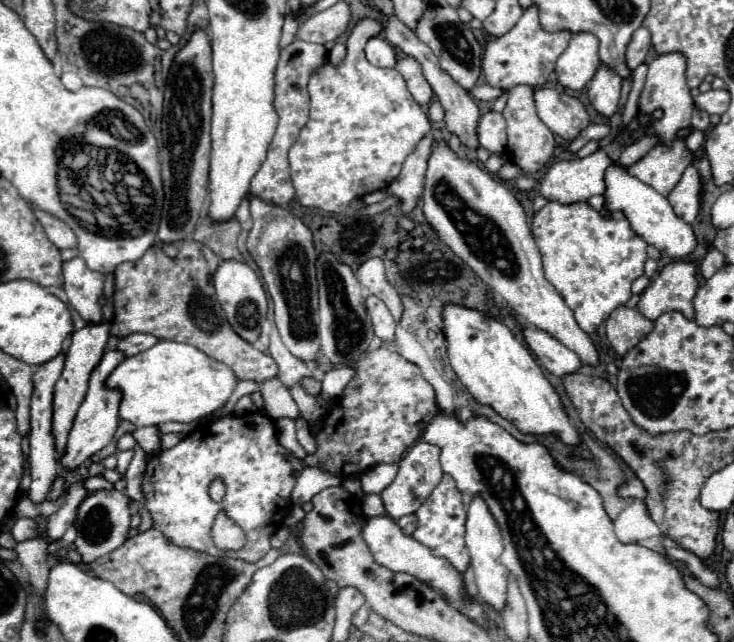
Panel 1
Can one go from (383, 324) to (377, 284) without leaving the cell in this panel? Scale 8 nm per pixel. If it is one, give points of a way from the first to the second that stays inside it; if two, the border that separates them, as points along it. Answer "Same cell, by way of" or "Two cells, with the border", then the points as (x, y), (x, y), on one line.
Two cells, with the border (366, 294), (381, 298), (381, 301), (388, 307), (397, 323)

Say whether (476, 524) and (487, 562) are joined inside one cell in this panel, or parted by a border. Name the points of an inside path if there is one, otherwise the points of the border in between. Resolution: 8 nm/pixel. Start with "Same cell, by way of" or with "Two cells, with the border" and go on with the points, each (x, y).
Same cell, by way of (480, 542)

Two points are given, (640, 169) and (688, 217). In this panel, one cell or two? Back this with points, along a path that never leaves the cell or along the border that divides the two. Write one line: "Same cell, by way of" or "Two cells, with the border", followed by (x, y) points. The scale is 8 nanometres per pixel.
Two cells, with the border (668, 197), (674, 186), (680, 181), (684, 170), (693, 161)

